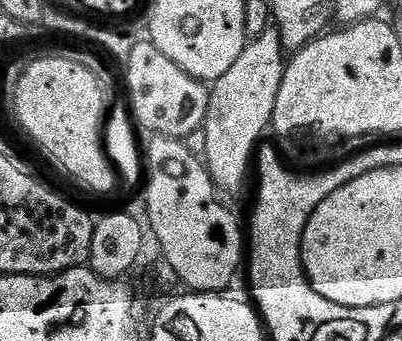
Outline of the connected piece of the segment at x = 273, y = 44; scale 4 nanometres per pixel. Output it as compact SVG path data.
M272 26L264 30L264 34L253 37L247 43L246 49L236 58L234 65L228 69L228 74L224 74L219 80L213 81L209 89L210 101L206 111L206 122L204 133L206 132L206 156L204 152L204 163L210 172L210 177L214 179L215 185L219 189L238 188L246 180L246 171L251 171L252 157L256 152L258 139L265 134L266 128L271 127L274 118L274 107L276 106L276 94L280 94L280 82L286 73L288 63L287 49L282 47L282 39L277 27Z

